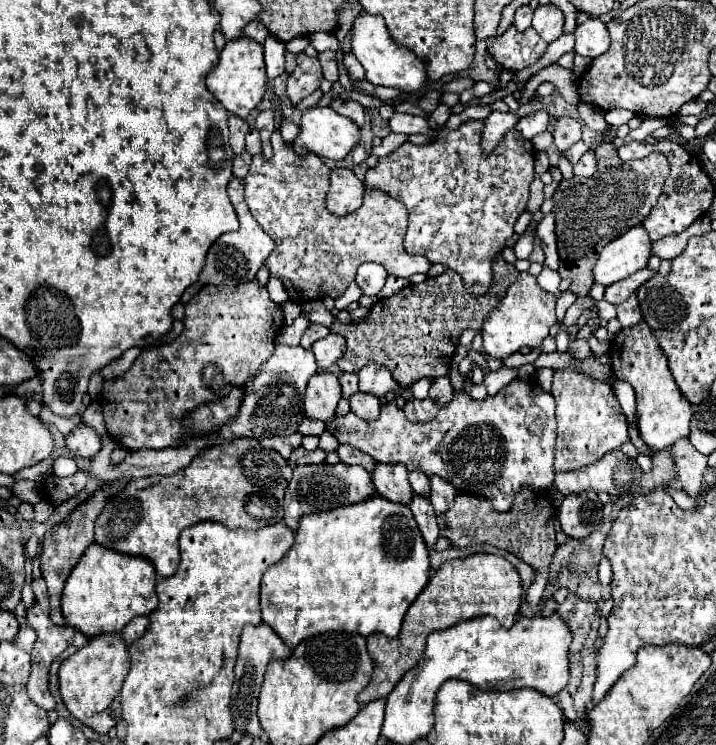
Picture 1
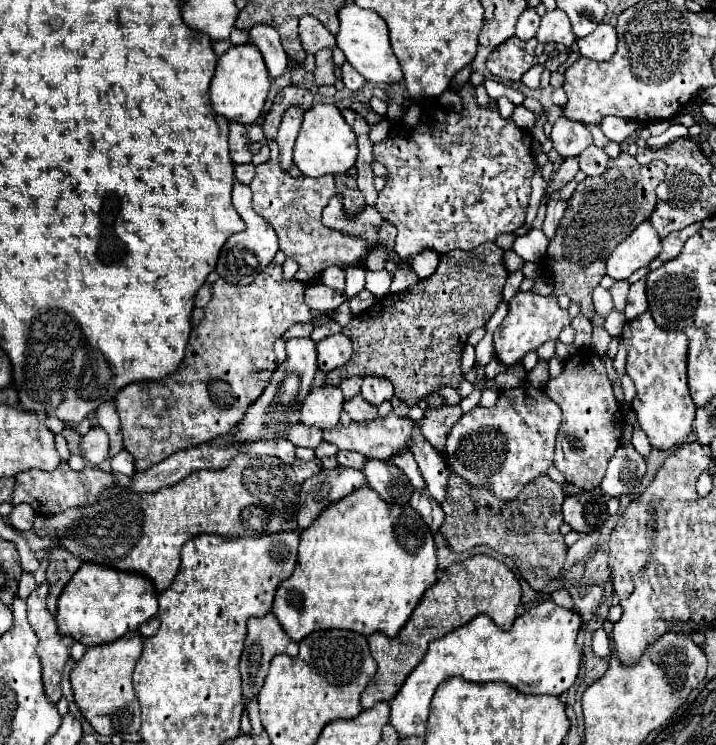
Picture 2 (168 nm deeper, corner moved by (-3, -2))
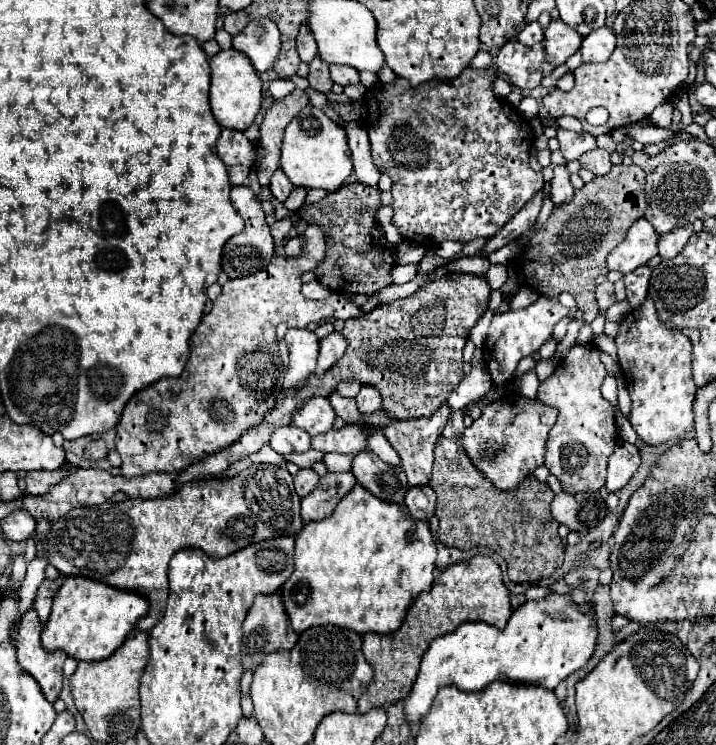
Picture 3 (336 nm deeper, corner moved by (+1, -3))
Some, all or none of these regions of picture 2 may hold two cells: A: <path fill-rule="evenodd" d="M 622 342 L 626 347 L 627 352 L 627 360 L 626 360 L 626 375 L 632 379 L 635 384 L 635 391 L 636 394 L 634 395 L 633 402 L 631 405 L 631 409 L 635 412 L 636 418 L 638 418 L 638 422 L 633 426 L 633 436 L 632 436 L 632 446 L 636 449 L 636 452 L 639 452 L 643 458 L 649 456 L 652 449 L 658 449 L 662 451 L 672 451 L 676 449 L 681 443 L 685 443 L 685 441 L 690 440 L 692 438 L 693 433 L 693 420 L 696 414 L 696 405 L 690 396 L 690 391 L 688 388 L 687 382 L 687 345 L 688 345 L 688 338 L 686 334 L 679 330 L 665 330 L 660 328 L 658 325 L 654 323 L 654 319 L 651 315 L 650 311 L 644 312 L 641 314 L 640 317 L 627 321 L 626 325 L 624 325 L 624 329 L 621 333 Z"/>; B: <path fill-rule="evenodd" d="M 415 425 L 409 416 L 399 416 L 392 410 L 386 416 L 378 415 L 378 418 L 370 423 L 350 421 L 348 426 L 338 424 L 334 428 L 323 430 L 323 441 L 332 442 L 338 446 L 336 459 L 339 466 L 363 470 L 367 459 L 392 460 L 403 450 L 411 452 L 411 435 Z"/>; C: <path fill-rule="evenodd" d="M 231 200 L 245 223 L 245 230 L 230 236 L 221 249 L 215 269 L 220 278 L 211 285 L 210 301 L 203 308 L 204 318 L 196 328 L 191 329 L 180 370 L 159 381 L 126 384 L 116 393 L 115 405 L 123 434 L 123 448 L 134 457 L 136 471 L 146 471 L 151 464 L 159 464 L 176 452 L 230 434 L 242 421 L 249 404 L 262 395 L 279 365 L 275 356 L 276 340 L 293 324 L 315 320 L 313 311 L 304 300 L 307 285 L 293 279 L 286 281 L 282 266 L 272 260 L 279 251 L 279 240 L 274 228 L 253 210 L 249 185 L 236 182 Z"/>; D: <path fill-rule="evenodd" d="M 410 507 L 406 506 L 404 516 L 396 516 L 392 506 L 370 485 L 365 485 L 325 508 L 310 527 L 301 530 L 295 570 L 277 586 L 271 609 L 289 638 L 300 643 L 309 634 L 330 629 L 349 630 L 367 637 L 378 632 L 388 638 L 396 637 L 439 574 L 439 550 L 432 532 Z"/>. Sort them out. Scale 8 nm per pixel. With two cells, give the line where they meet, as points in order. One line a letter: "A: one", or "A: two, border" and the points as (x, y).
A: two, border (637, 423), (645, 436), (652, 448)
B: two, border (339, 451), (343, 449), (353, 450), (367, 458)
C: two, border (272, 262), (268, 263), (246, 284), (236, 284), (220, 278)
D: one

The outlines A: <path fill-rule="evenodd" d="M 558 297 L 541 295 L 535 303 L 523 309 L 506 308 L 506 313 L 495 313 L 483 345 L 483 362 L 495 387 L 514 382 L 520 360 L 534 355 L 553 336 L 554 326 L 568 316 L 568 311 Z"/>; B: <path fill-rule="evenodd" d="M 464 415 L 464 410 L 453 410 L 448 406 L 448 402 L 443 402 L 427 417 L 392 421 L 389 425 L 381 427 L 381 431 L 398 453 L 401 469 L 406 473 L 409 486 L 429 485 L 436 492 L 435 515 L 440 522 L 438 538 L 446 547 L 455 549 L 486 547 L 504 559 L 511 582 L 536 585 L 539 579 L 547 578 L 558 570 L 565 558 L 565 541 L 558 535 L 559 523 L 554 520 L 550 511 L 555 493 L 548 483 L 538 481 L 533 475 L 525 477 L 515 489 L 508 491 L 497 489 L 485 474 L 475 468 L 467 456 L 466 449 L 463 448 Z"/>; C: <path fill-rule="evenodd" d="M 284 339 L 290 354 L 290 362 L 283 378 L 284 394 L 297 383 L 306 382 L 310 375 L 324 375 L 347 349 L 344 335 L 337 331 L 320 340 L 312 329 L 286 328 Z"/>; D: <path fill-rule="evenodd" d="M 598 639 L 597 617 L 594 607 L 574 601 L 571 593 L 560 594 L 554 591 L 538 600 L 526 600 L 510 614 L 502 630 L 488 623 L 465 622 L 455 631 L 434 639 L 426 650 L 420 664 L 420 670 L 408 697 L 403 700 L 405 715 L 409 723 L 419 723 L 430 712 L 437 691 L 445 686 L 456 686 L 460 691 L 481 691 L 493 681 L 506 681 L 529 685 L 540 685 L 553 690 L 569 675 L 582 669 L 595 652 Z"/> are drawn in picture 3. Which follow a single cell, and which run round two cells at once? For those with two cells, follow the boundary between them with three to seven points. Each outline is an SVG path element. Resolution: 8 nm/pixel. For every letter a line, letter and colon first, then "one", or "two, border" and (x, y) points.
A: one
B: two, border (453, 410), (442, 427), (442, 431), (433, 448), (432, 468), (428, 484)
C: two, border (320, 340), (318, 356), (313, 370), (314, 373)
D: one

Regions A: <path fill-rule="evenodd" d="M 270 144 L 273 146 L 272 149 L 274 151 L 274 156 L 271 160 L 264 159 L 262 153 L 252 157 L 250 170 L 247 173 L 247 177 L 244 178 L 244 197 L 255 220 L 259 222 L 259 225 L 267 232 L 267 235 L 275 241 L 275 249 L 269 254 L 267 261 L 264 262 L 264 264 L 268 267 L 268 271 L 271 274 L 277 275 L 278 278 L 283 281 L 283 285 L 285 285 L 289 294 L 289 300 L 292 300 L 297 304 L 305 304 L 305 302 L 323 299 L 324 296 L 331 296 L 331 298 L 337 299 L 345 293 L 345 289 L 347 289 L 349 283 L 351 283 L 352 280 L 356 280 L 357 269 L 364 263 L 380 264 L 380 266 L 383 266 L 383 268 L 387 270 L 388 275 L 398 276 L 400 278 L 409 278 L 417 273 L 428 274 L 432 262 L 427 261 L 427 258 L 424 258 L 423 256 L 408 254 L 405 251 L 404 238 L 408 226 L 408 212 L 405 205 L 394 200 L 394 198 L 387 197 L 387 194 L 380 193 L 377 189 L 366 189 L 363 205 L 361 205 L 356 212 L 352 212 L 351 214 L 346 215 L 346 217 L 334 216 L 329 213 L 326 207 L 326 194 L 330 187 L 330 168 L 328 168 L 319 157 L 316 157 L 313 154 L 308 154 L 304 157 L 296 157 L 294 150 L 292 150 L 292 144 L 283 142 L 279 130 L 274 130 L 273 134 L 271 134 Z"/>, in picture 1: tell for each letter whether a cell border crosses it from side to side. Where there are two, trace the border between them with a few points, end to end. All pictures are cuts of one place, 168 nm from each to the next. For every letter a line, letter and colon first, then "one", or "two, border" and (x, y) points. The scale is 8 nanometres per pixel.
A: one

